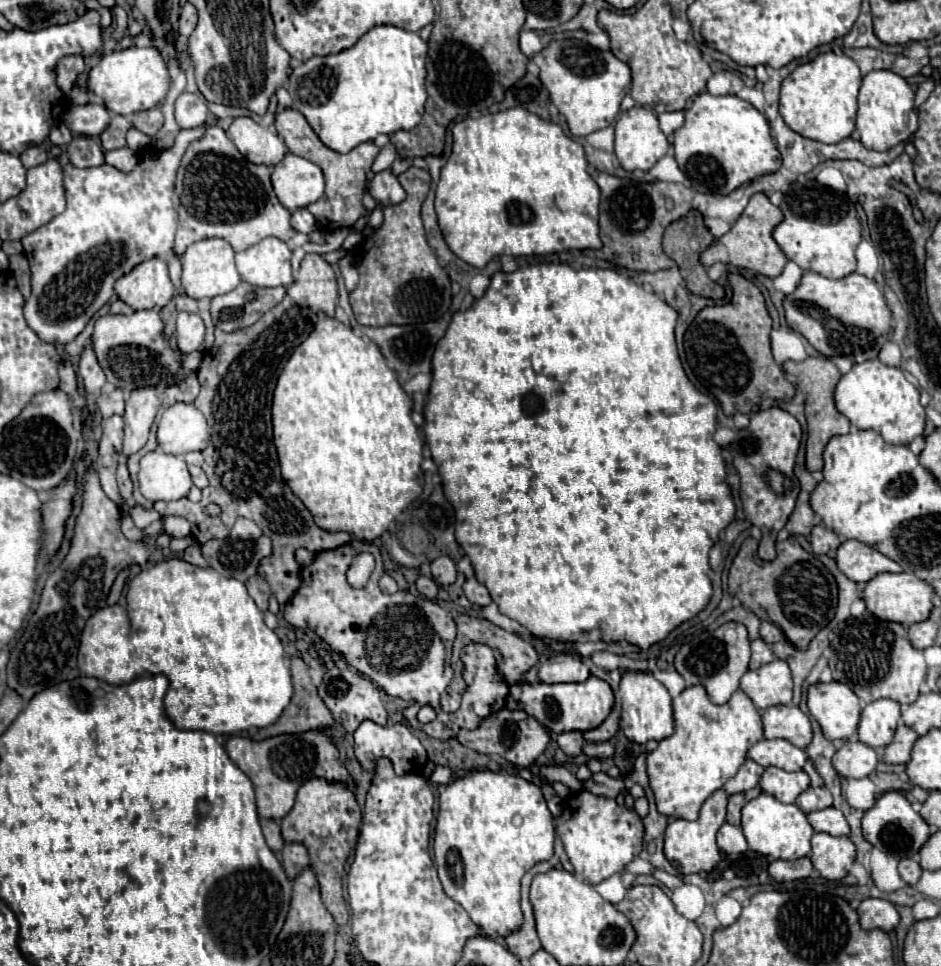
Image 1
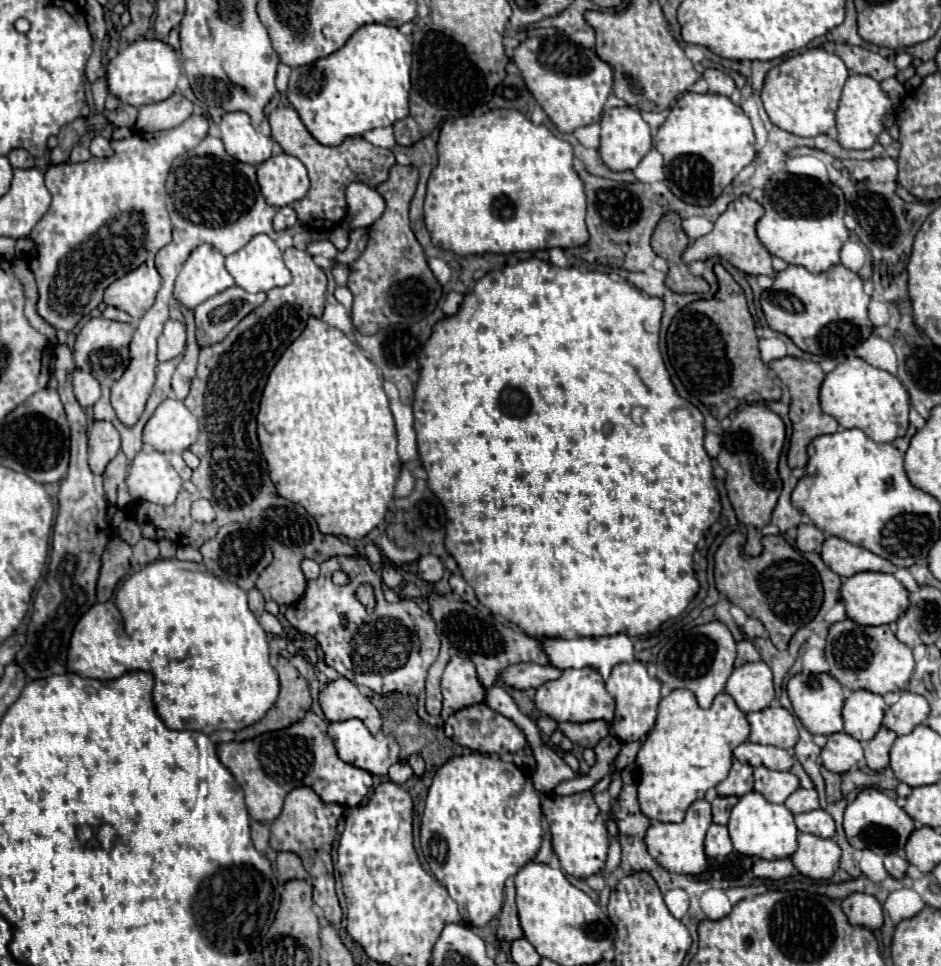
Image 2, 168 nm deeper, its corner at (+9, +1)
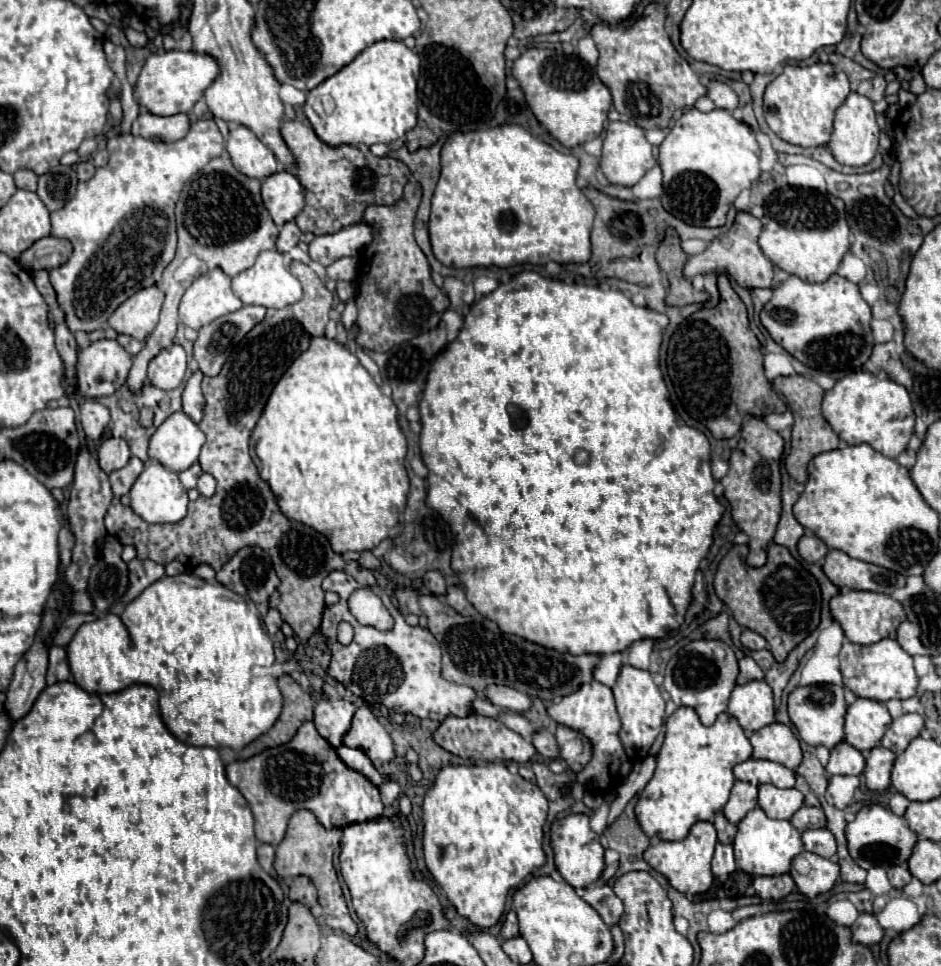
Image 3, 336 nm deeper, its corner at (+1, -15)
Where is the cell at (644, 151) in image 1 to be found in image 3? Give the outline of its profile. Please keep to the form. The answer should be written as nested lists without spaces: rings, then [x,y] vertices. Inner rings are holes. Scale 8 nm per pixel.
[[[633,120],[609,122],[607,130],[605,130],[603,154],[601,154],[601,162],[599,162],[601,172],[605,174],[605,178],[611,184],[617,184],[617,186],[637,184],[645,176],[645,172],[651,170],[657,164],[655,156],[653,156],[653,146],[659,146],[663,142],[663,138],[667,136],[670,126],[671,122],[669,122],[667,128],[649,128],[649,130],[645,130],[645,128],[639,128]]]

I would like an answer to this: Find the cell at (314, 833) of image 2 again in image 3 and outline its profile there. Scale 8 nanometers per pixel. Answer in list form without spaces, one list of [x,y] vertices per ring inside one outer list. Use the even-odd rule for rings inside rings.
[[[297,810],[291,820],[289,820],[289,828],[287,834],[283,838],[283,842],[277,846],[277,856],[275,856],[275,872],[281,878],[293,878],[293,876],[307,876],[317,892],[319,892],[319,904],[323,906],[323,916],[327,926],[331,926],[333,930],[341,930],[349,936],[357,934],[357,924],[353,922],[345,896],[341,892],[335,868],[333,868],[333,852],[339,846],[341,840],[341,830],[333,828],[333,830],[325,830],[317,818],[313,816],[313,812],[309,810]]]

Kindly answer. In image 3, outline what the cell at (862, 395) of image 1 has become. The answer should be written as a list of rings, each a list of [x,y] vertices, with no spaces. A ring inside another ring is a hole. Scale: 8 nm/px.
[[[851,372],[835,382],[823,398],[823,416],[837,432],[837,436],[847,444],[869,444],[887,458],[897,458],[909,444],[913,436],[915,414],[907,390],[885,378],[877,378],[871,372]]]

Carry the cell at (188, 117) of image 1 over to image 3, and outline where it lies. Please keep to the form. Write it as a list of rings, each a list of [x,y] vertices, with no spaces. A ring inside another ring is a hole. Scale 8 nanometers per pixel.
[[[141,112],[133,122],[131,134],[151,140],[161,140],[161,142],[175,142],[189,132],[189,124],[191,120],[187,114],[157,116],[151,112]]]

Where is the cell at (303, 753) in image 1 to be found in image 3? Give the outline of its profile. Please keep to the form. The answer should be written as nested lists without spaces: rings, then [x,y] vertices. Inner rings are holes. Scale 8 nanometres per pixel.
[[[305,722],[287,744],[225,766],[225,774],[229,784],[235,786],[249,802],[255,816],[255,836],[265,844],[277,846],[283,840],[287,822],[297,810],[311,810],[327,830],[383,816],[377,786],[363,774],[347,768],[335,748],[319,736],[313,722]]]

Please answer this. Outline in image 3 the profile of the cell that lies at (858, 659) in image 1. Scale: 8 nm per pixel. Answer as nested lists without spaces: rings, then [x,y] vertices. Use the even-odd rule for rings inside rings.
[[[885,638],[869,646],[845,642],[839,652],[839,660],[841,660],[843,684],[861,698],[887,702],[891,698],[905,700],[915,696],[917,692],[917,674],[913,668],[913,658],[897,644],[897,640]]]

